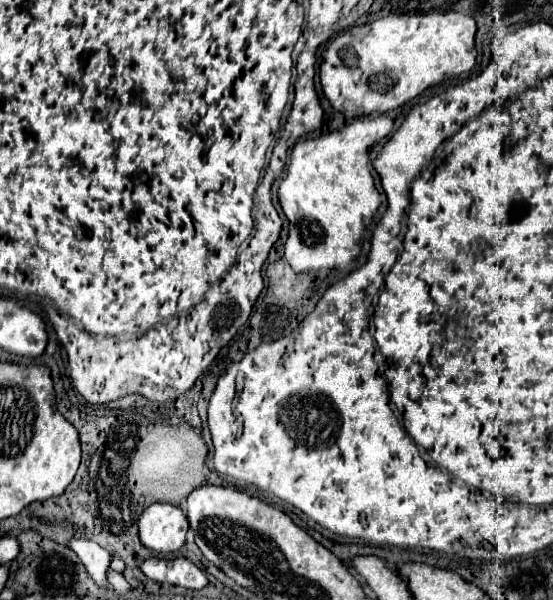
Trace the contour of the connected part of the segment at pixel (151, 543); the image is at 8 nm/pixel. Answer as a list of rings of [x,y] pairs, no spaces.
[[[152,504],[140,514],[138,528],[140,528],[140,540],[146,548],[170,554],[184,546],[188,518],[178,506]]]

